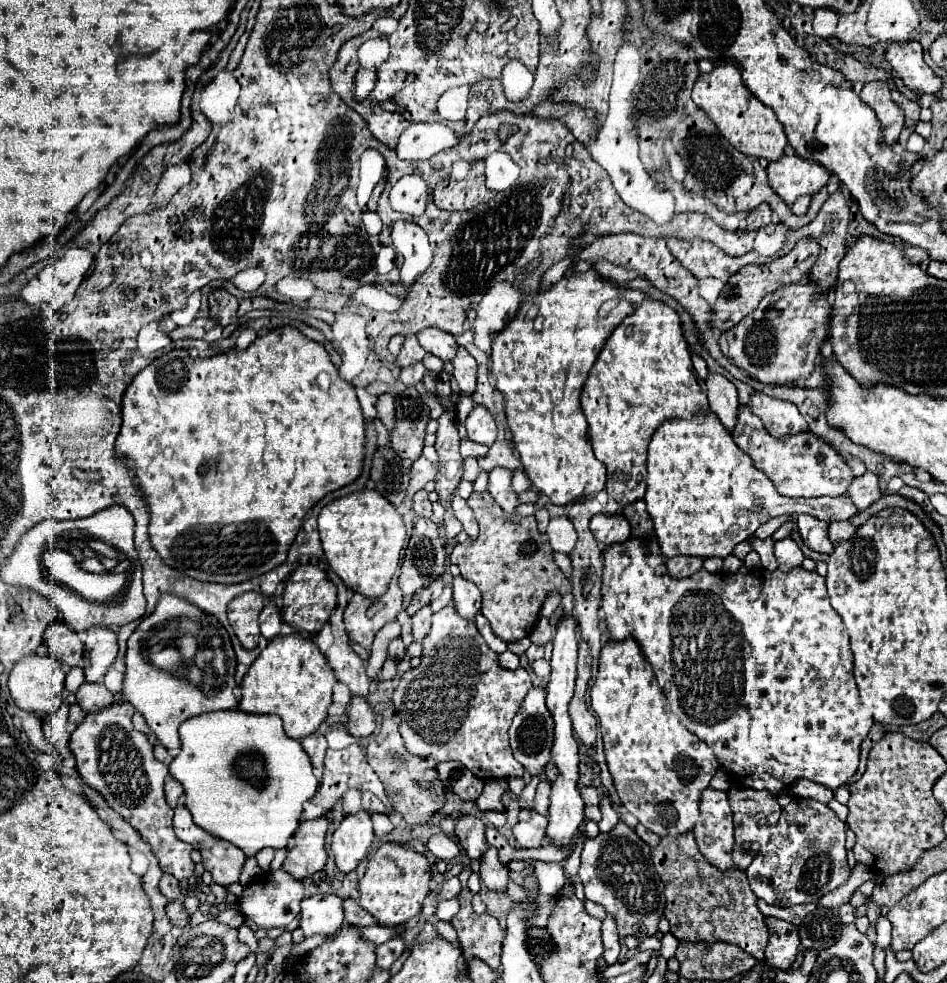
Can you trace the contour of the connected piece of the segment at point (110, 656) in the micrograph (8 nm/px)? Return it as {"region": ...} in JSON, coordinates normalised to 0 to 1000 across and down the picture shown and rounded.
{"region":[[[95,639],[84,647],[91,655],[91,663],[89,663],[91,694],[108,694],[110,686],[114,684],[116,675],[125,665],[122,645],[120,641],[112,641],[112,639]]]}

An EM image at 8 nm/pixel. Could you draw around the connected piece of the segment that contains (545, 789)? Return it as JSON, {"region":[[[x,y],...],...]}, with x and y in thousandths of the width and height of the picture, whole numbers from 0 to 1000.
{"region":[[[577,791],[570,793],[568,802],[566,802],[566,816],[564,816],[564,824],[572,830],[579,830],[579,818],[581,818],[581,796]]]}

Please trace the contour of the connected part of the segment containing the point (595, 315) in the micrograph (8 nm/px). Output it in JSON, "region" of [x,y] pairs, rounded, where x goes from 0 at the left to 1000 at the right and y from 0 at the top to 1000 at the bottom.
{"region":[[[627,271],[619,277],[598,279],[591,287],[562,303],[566,307],[553,307],[543,326],[524,340],[520,348],[520,383],[524,385],[524,395],[532,401],[536,435],[543,442],[543,456],[549,462],[553,480],[570,503],[583,509],[583,513],[596,515],[638,498],[640,474],[625,460],[619,425],[612,415],[612,399],[634,354],[638,354],[659,321],[669,317],[669,309],[655,299],[653,289],[638,283]]]}

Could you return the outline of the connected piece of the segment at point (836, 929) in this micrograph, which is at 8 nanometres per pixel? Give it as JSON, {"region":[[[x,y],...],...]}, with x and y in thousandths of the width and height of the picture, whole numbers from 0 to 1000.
{"region":[[[862,924],[855,928],[843,942],[845,950],[845,968],[857,966],[866,970],[870,964],[876,964],[889,948],[887,930],[881,924]]]}

